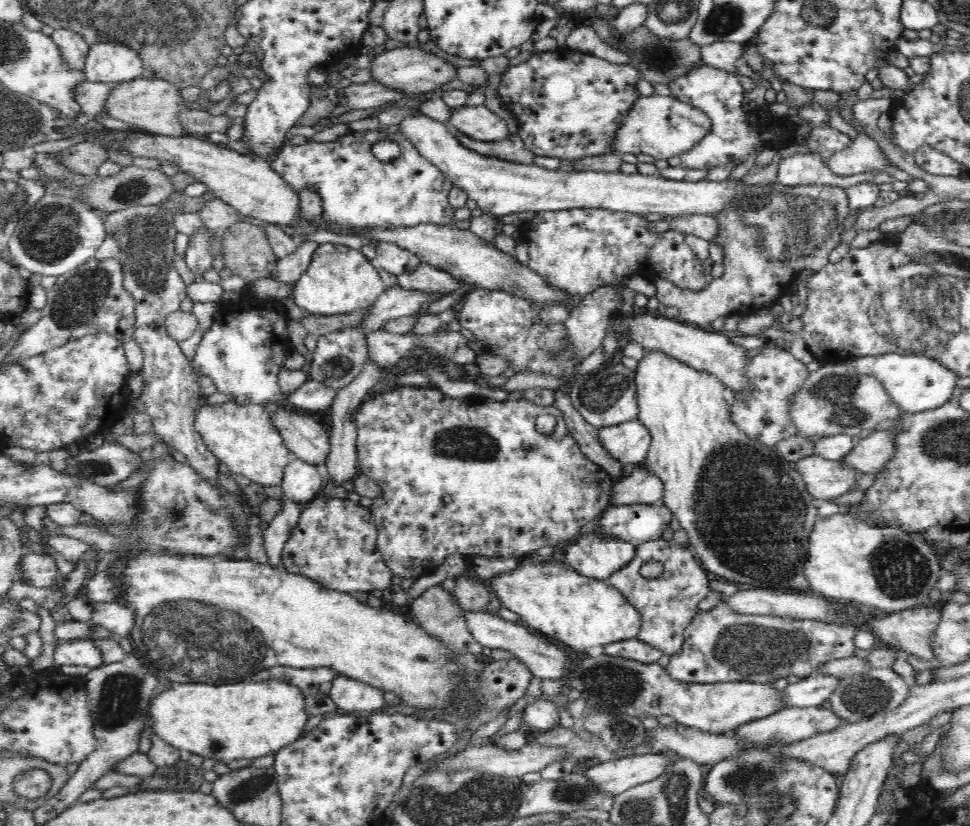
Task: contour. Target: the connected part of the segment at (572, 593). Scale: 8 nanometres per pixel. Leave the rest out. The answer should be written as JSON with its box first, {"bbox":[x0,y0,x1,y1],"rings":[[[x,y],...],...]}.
{"bbox":[491,556,641,652],"rings":[[[557,556],[553,561],[522,561],[518,568],[491,578],[491,586],[508,610],[520,615],[521,623],[531,632],[567,649],[585,652],[592,646],[603,646],[637,638],[641,632],[641,616],[625,594],[608,581],[590,578],[568,567]]]}

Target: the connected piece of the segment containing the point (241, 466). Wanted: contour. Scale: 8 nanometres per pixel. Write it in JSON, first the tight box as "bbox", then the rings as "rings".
{"bbox":[195,398,293,487],"rings":[[[204,398],[198,407],[195,411],[196,431],[232,473],[242,474],[252,483],[262,487],[281,485],[284,468],[293,457],[284,445],[284,439],[272,424],[272,415],[266,412],[262,405],[238,405],[231,401],[209,406]]]}

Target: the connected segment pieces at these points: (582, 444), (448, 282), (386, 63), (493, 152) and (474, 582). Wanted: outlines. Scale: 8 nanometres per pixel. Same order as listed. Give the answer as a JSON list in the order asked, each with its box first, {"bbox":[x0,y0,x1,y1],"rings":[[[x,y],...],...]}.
[{"bbox":[553,389,624,481],"rings":[[[558,389],[553,391],[556,397],[553,405],[562,411],[562,417],[564,417],[570,435],[578,441],[580,450],[586,455],[586,458],[598,463],[598,466],[601,466],[615,481],[621,479],[624,464],[610,456],[610,453],[601,445],[598,439],[598,428],[586,422],[572,405],[568,394],[564,394]]]},{"bbox":[396,263,461,293],"rings":[[[421,263],[414,272],[401,274],[396,280],[398,286],[404,290],[422,292],[453,293],[460,288],[461,284],[454,275],[426,263]]]},{"bbox":[370,44,457,95],"rings":[[[416,44],[387,50],[376,55],[370,68],[373,73],[372,80],[380,81],[382,85],[409,95],[434,91],[457,78],[457,68],[454,65],[430,51],[420,49]]]},{"bbox":[454,127,536,165],"rings":[[[454,127],[454,135],[465,148],[486,157],[528,165],[534,164],[534,158],[536,158],[536,155],[525,148],[524,141],[517,134],[509,134],[502,140],[488,142],[474,140]]]},{"bbox":[453,572,492,611],"rings":[[[470,572],[455,578],[453,594],[462,608],[468,611],[486,611],[492,595],[482,581]]]}]

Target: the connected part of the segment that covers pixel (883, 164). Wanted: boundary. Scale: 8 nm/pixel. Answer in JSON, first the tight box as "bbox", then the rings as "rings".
{"bbox":[826,133,913,183],"rings":[[[863,133],[858,134],[848,148],[836,152],[826,161],[826,166],[838,176],[858,174],[867,170],[878,170],[878,172],[887,172],[896,180],[902,180],[902,182],[910,183],[913,181],[912,175],[896,166],[890,167],[890,163],[891,161],[879,148],[876,140]]]}

